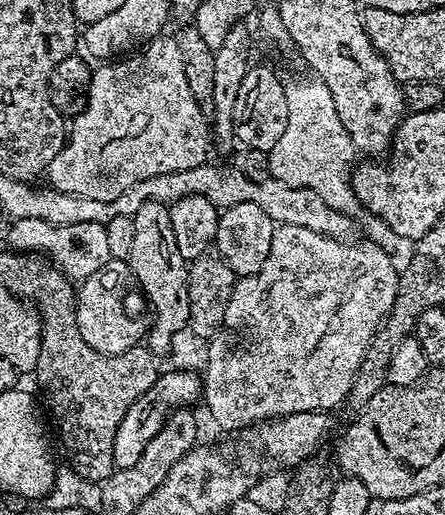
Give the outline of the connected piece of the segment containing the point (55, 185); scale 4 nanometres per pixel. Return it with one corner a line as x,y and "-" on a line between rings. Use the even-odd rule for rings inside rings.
160,36
154,38
153,41
148,42
146,46
142,47
138,52
132,53
130,56
120,57
118,60
108,61
106,64
99,64
94,67
91,75
91,83
89,84
89,92
87,93
87,103
81,113
74,115
73,121
69,126
69,137
61,148
61,152
57,152
57,156
53,156
53,160
48,164
45,171
45,178
48,178
50,189
60,190
61,192
69,192
70,194
76,194
77,196
89,196
89,200
117,200
117,196
121,196
121,192
125,192
125,188
133,188
133,184
137,184
141,180
149,180
149,176
165,176
169,172
185,172
185,168
197,168
198,166
204,165
208,161
207,153
213,150
213,130
209,125
208,115
201,109
197,104
197,100
193,98
193,91
189,88
189,83
185,80
185,68
181,65
181,52
177,52
177,44
175,43
174,37
171,36

